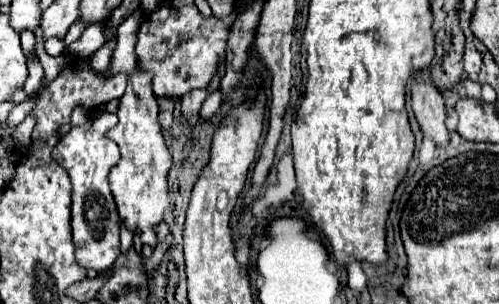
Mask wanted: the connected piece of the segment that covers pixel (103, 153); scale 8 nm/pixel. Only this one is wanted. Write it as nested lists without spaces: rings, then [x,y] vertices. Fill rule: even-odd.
[[[101,111],[99,115],[91,115],[87,123],[71,127],[71,131],[59,139],[53,147],[51,157],[69,173],[73,183],[73,203],[71,203],[71,227],[75,241],[75,257],[79,265],[85,269],[105,271],[119,257],[119,215],[115,207],[115,199],[109,189],[109,169],[121,159],[119,147],[105,133],[115,127],[117,115],[109,111]]]

